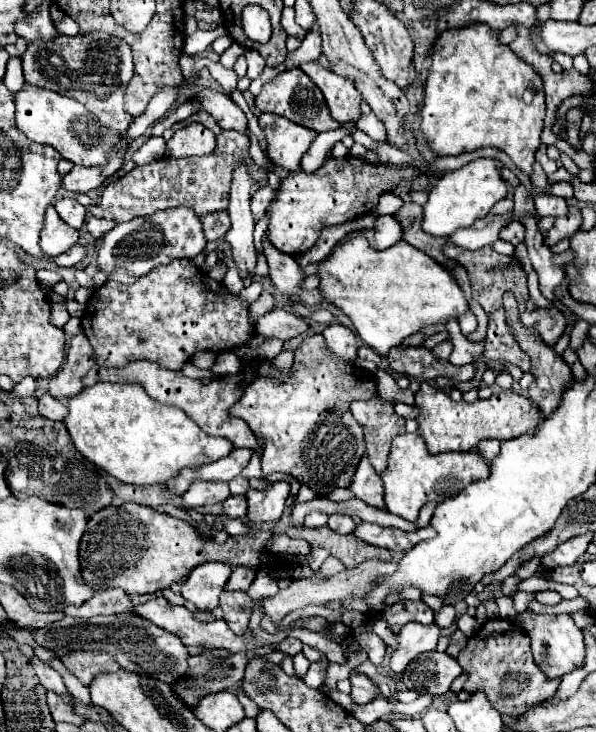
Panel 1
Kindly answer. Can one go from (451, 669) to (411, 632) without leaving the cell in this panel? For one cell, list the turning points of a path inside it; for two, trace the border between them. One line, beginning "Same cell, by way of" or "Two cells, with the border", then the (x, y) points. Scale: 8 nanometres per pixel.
Two cells, with the border (401, 674), (406, 670), (406, 667), (410, 664), (410, 661), (413, 661), (419, 654), (426, 654), (427, 652), (436, 650)

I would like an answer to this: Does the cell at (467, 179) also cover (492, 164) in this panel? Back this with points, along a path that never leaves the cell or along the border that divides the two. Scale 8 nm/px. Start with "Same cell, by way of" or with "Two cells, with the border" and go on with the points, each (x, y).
Same cell, by way of (468, 179)

